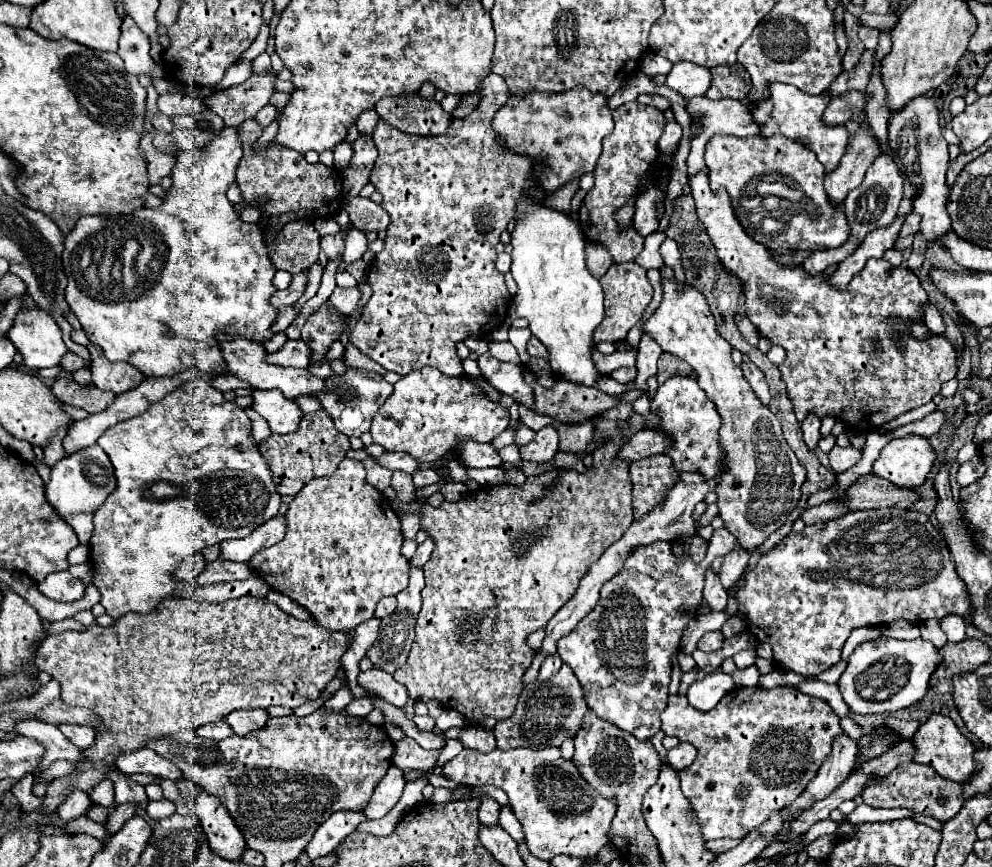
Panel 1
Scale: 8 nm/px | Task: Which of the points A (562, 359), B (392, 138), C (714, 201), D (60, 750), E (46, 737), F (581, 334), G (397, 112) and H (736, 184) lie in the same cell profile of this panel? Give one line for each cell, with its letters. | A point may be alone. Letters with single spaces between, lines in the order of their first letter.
A F
B
C
D E
G
H

